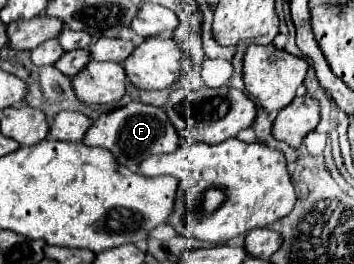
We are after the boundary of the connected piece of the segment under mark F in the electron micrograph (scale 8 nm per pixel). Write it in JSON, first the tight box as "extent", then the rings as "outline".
{"extent":[82,102,178,170],"outline":[[[130,102],[122,108],[108,112],[108,114],[102,114],[98,120],[94,120],[92,126],[88,128],[88,132],[84,134],[82,142],[86,146],[102,146],[102,148],[110,150],[118,164],[128,166],[130,170],[136,170],[138,164],[146,156],[168,154],[168,152],[176,150],[178,148],[178,134],[162,108],[142,104],[142,102]]]}

